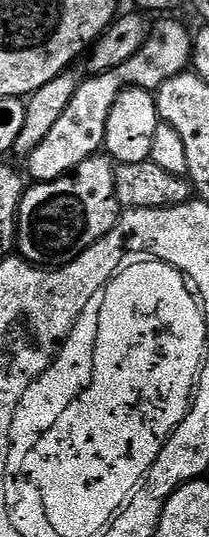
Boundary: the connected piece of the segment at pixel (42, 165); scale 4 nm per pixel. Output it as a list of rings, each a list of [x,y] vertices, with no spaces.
[[[160,19],[157,25],[151,26],[142,47],[122,67],[118,67],[109,73],[97,73],[89,76],[89,81],[81,80],[76,86],[74,95],[54,123],[54,128],[34,147],[34,151],[27,157],[27,176],[33,182],[56,181],[65,177],[76,169],[86,159],[97,156],[104,149],[104,136],[106,135],[106,119],[118,99],[118,95],[124,89],[147,89],[155,91],[166,83],[166,79],[174,79],[178,74],[189,68],[192,60],[193,34],[180,21],[168,21],[172,19]]]

